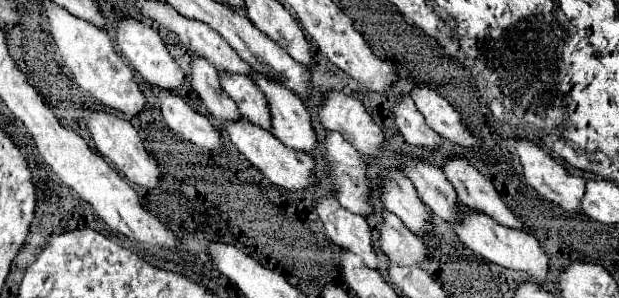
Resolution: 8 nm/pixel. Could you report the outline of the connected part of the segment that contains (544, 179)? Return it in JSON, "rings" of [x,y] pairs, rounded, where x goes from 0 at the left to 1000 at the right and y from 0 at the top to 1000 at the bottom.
{"rings":[[[837,466],[837,473],[834,473],[834,507],[837,507],[840,547],[843,547],[843,560],[847,560],[847,601],[853,607],[853,621],[856,621],[859,634],[866,634],[866,648],[869,648],[876,668],[898,681],[898,688],[908,695],[914,715],[931,715],[931,721],[943,715],[943,708],[940,708],[940,661],[943,661],[943,648],[947,648],[947,607],[943,607],[943,601],[918,587],[918,574],[914,574],[905,547],[898,547],[882,507],[869,500],[869,493],[866,493],[863,480],[856,480],[856,473]]]}

